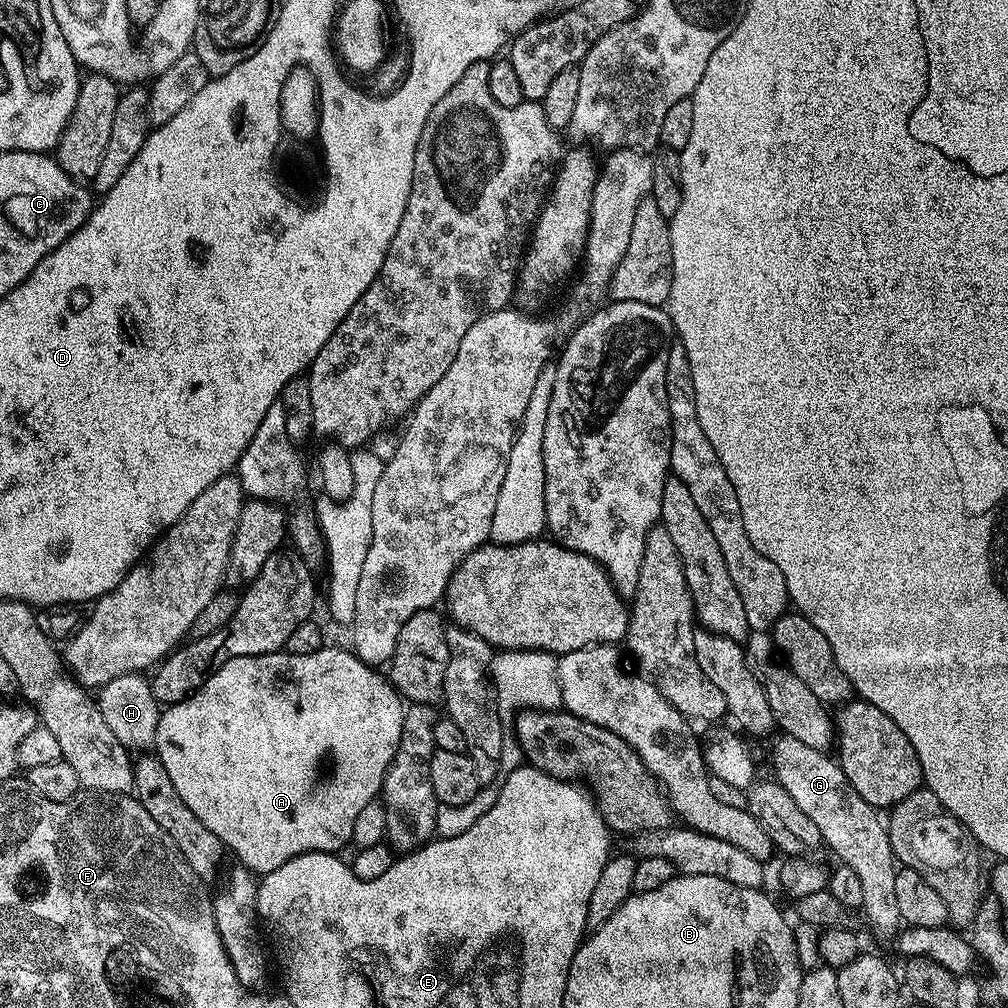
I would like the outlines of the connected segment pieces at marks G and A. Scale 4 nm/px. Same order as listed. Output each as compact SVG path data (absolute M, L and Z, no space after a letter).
M779 735L770 752L770 760L774 770L773 777L790 794L790 798L794 798L794 802L798 802L798 808L806 814L806 818L810 818L810 822L814 822L814 826L818 826L821 841L826 845L826 848L828 844L830 851L836 852L837 858L840 859L837 861L850 870L854 870L854 874L858 874L859 880L862 881L860 908L873 930L880 936L893 935L892 937L895 937L901 931L902 921L898 910L898 897L894 895L894 878L898 871L898 863L896 864L895 858L892 857L894 855L892 836L884 829L883 822L876 817L879 816L877 809L870 807L857 794L854 786L850 786L850 782L841 770L839 763L835 759L832 761L828 755L827 751L819 752L802 742L798 742L798 738Z
M325 646L314 654L294 654L287 650L262 654L261 656L243 656L226 662L196 692L177 704L167 705L161 711L154 755L160 760L174 789L182 802L198 816L199 821L218 836L229 853L236 855L243 867L256 874L270 870L278 870L290 858L301 856L307 852L339 853L351 841L354 821L358 814L371 800L381 795L384 779L388 773L394 754L398 750L398 742L402 738L402 722L404 721L405 701L399 692L379 671L356 657L355 651L344 648Z

